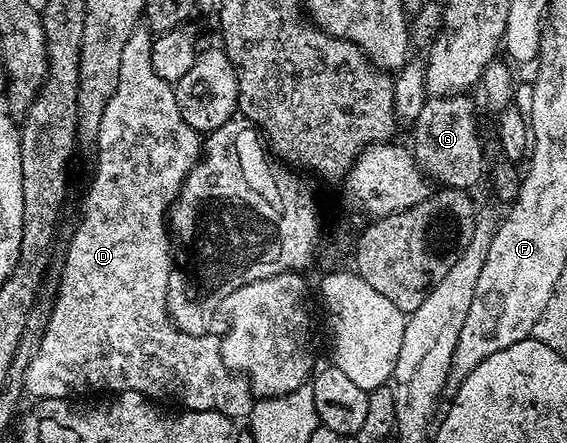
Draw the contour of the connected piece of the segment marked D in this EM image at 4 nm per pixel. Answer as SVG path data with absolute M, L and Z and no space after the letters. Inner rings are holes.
M139 25L133 29L130 33L129 40L122 46L122 57L119 62L118 70L118 83L117 88L114 89L113 96L110 97L108 104L105 107L105 111L101 115L101 125L98 129L95 138L94 145L96 145L96 176L92 179L92 184L88 187L88 196L84 199L84 208L80 211L80 220L76 223L76 228L72 231L72 236L68 239L68 248L64 251L64 264L60 267L60 280L56 283L56 296L52 299L52 312L47 312L44 320L44 332L40 338L40 344L36 350L35 357L30 361L30 365L24 370L24 391L27 394L33 395L33 400L39 401L41 399L68 399L73 397L72 395L84 395L87 391L104 391L100 393L119 393L121 391L137 391L140 395L147 395L149 399L153 401L165 401L169 399L169 404L175 405L180 409L187 409L189 411L220 411L223 415L227 415L229 419L233 421L241 421L240 419L247 420L252 413L252 405L254 402L254 396L252 388L249 387L247 379L243 375L228 370L228 367L224 364L224 358L222 357L222 349L220 348L220 339L217 336L212 336L211 333L205 333L203 335L191 335L185 331L180 331L172 323L172 319L168 316L168 282L172 276L174 270L174 244L170 238L170 228L168 226L168 213L174 200L176 200L176 194L180 192L180 186L186 181L188 174L195 168L196 164L201 162L202 159L202 146L200 147L200 139L202 139L201 132L196 131L190 125L186 125L186 121L182 117L182 113L178 109L178 101L176 100L176 93L173 84L162 81L162 77L158 77L158 73L154 73L152 68L152 62L150 61L150 53L152 52L152 40L154 38L153 32L149 30L147 26Z

